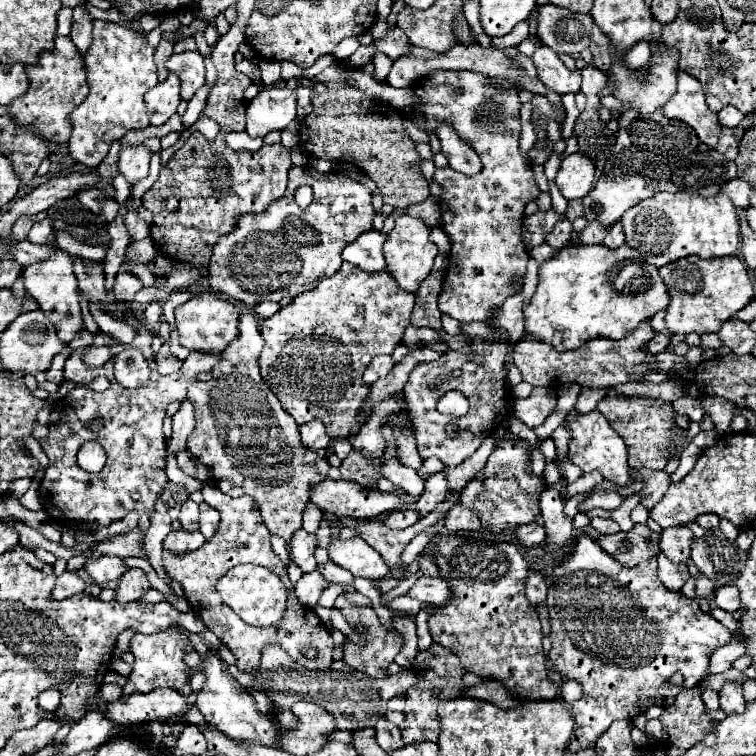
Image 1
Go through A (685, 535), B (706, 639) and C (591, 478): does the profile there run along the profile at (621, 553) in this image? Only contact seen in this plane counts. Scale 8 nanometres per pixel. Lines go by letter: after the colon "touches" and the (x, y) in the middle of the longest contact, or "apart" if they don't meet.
A: touches (659, 543)
B: touches (618, 561)
C: apart

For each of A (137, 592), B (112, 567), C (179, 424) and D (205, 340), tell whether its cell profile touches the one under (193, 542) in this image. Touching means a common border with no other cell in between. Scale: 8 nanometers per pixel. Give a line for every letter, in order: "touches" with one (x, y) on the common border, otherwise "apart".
A: apart
B: apart
C: apart
D: apart

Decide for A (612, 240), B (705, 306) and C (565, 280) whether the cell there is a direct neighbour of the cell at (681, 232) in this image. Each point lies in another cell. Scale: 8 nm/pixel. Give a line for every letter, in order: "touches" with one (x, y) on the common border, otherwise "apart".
A: touches (623, 231)
B: touches (706, 258)
C: touches (641, 255)

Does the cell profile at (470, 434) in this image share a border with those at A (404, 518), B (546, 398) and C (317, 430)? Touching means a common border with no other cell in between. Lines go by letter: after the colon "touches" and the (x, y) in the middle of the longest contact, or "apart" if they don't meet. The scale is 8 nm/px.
A: apart
B: touches (511, 406)
C: apart

